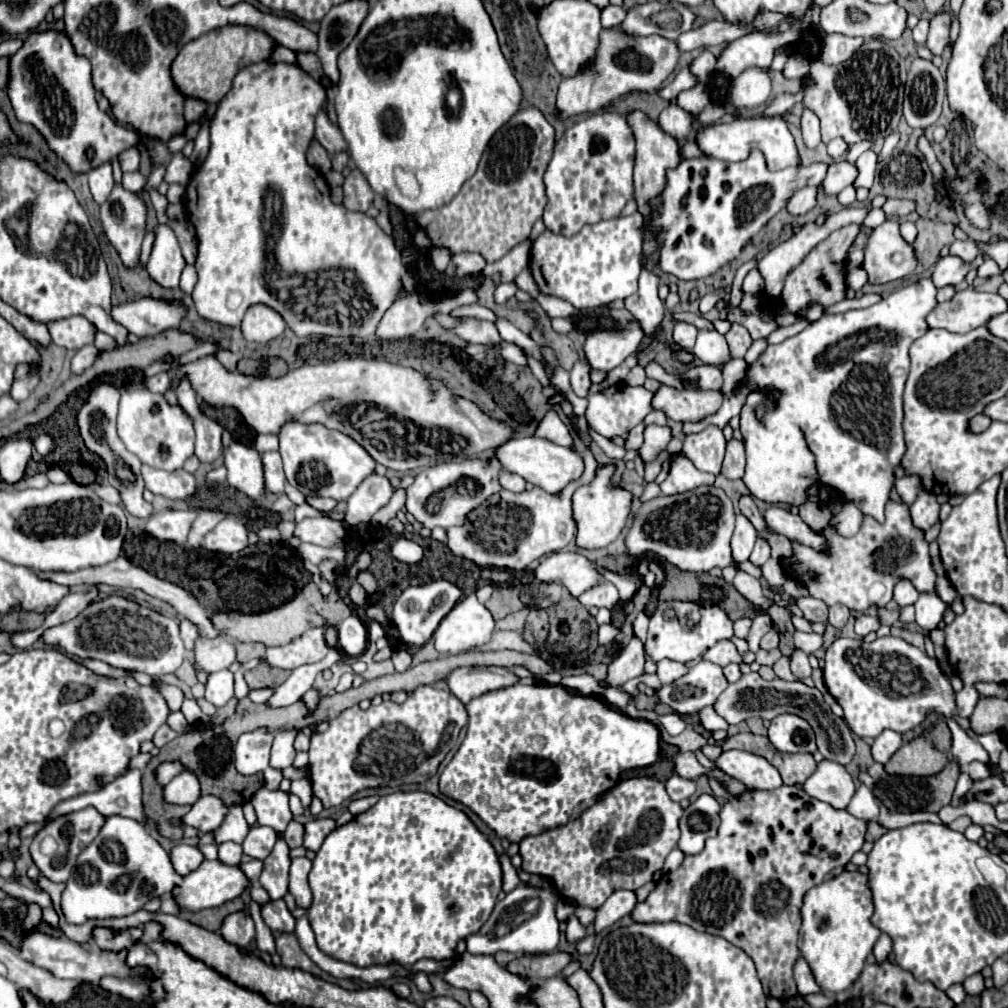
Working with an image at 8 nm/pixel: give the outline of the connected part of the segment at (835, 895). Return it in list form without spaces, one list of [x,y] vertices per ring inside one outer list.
[[[842,872],[836,878],[830,878],[826,882],[822,882],[820,886],[812,888],[806,896],[804,896],[804,906],[802,906],[802,928],[800,928],[800,938],[798,938],[798,946],[800,952],[804,956],[804,960],[808,962],[818,986],[824,992],[842,992],[846,988],[850,988],[856,978],[860,976],[868,956],[872,954],[872,948],[878,940],[878,936],[882,934],[872,922],[870,916],[874,914],[874,906],[872,906],[872,892],[868,890],[868,878],[866,874],[856,872]]]

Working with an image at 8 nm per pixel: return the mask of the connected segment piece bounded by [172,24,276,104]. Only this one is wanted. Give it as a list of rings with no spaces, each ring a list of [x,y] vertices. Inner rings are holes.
[[[226,24],[188,42],[188,46],[180,50],[176,62],[172,64],[172,78],[184,96],[192,96],[208,104],[210,102],[216,104],[228,92],[228,86],[232,86],[232,78],[236,76],[236,70],[250,66],[252,62],[268,60],[274,48],[276,48],[276,40],[266,32],[256,30],[252,26]]]

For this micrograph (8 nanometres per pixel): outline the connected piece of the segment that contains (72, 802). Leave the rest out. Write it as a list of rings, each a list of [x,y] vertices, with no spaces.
[[[130,770],[128,774],[124,774],[124,778],[116,778],[116,782],[110,782],[108,786],[104,786],[102,790],[98,792],[90,792],[90,794],[80,794],[76,798],[68,798],[64,802],[60,802],[58,806],[52,808],[50,816],[40,824],[26,824],[24,828],[20,828],[20,838],[30,838],[34,834],[38,834],[48,822],[64,816],[64,814],[70,814],[70,812],[76,812],[76,810],[82,810],[82,808],[88,808],[88,806],[94,806],[100,814],[104,816],[124,816],[124,818],[132,818],[132,820],[140,820],[144,822],[146,820],[146,814],[144,814],[144,808],[142,808],[142,786],[140,786],[140,778],[142,778],[142,772],[140,770]]]

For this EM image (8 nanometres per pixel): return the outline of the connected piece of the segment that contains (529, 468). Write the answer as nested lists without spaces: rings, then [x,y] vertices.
[[[518,438],[510,440],[504,446],[498,448],[496,458],[500,458],[502,468],[508,472],[514,472],[522,476],[526,482],[550,492],[550,494],[560,494],[570,482],[578,480],[584,472],[584,462],[578,452],[574,452],[568,446],[558,446],[550,440],[544,438]]]

